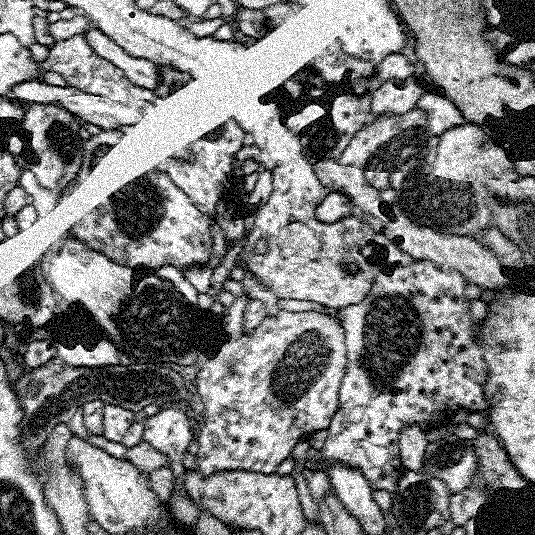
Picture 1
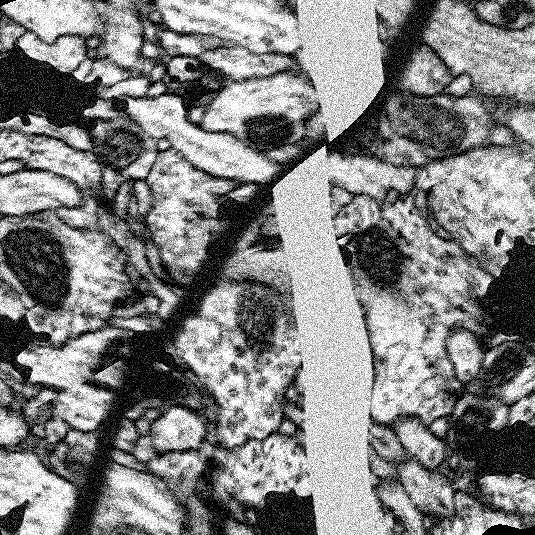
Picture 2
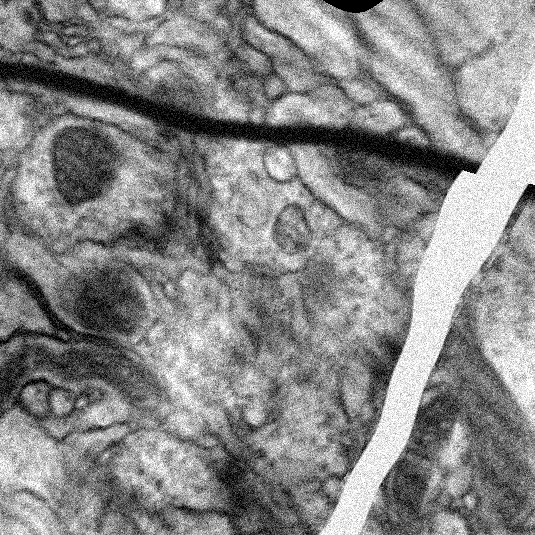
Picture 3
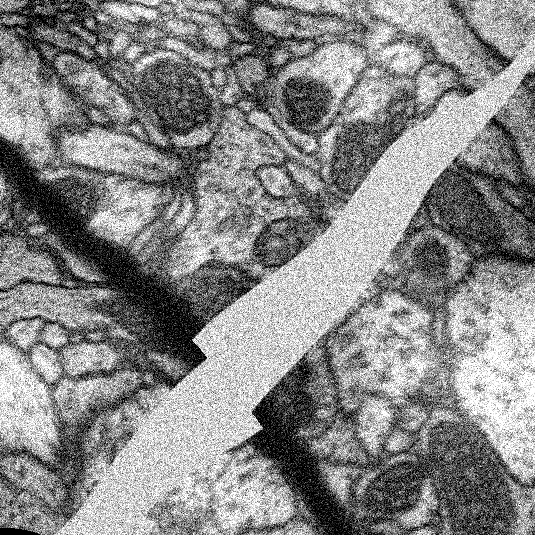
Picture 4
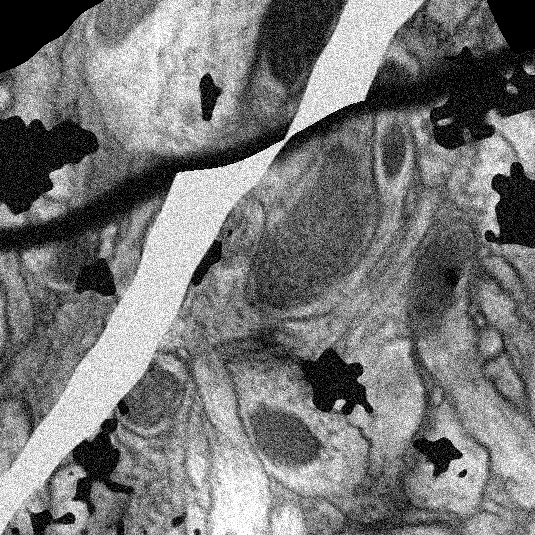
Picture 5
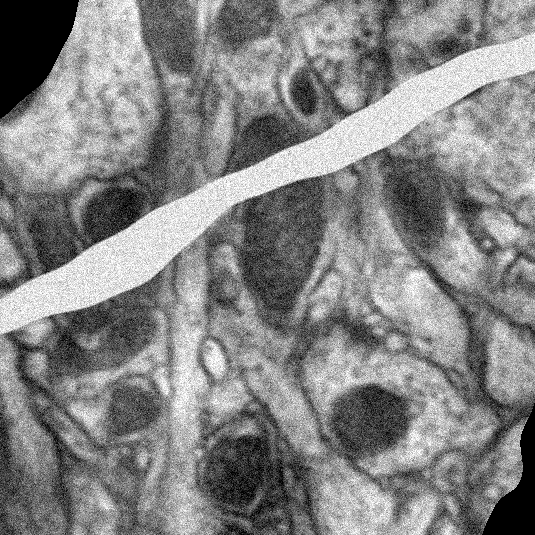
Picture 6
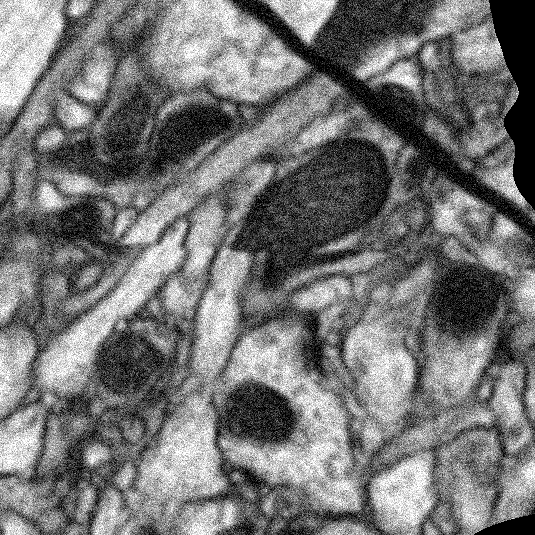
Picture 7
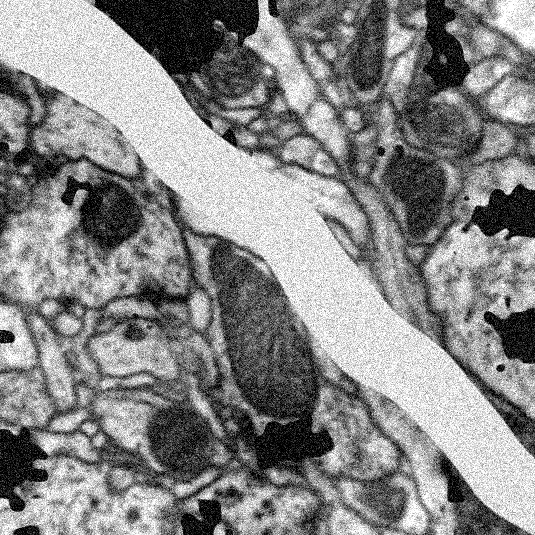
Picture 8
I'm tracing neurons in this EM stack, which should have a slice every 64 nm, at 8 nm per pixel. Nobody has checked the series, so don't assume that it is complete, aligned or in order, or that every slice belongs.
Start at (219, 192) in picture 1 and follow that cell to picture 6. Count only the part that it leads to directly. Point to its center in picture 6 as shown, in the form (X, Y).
(304, 534)

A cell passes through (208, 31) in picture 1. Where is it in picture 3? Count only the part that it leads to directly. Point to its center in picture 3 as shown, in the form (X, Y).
(142, 62)

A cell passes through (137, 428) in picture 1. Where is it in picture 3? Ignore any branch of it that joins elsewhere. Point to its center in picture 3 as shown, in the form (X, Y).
(60, 428)

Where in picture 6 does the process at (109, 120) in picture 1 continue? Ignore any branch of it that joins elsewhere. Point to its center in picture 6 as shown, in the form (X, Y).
(285, 402)

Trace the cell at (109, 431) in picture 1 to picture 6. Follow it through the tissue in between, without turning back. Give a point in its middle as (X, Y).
(500, 258)

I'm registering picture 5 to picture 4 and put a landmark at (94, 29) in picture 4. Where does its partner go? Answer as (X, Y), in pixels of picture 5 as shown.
(157, 479)

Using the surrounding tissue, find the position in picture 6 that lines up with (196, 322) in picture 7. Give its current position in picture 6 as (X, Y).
(256, 396)

